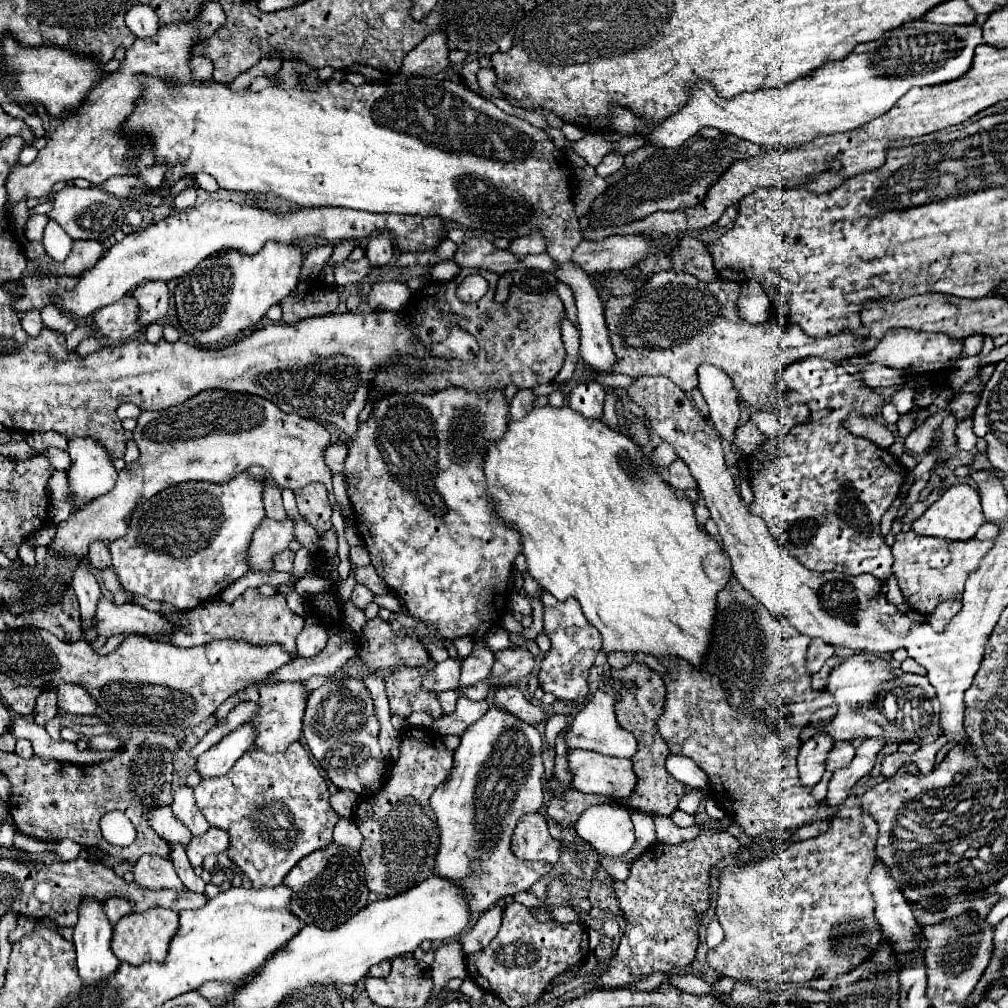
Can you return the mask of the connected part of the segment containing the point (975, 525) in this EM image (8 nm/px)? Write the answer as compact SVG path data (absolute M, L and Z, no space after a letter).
M954 483L934 505L926 509L926 513L918 521L912 523L912 527L920 535L942 537L942 539L952 539L952 541L966 541L966 539L974 539L978 529L984 523L986 521L984 521L978 491L968 483Z

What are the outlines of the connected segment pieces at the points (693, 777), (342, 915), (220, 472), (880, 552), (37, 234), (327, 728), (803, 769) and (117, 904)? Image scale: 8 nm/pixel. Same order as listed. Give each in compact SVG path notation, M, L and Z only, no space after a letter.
M670 754L666 758L666 769L672 773L680 783L694 787L694 789L708 789L708 777L704 777L704 773L700 773L700 767L694 765L688 757L680 757L680 755Z
M336 843L328 845L328 849L320 849L304 857L304 861L300 861L300 865L296 865L296 869L292 869L292 873L288 873L282 883L292 891L292 913L306 925L316 925L320 929L334 929L346 923L352 915L366 907L370 893L358 851L340 849Z
M210 389L192 399L138 417L134 441L140 447L140 459L118 473L116 487L106 495L76 509L66 521L56 525L56 535L48 553L64 559L84 559L94 541L116 541L126 535L130 517L140 499L150 499L170 485L184 481L226 483L250 465L264 467L282 489L300 489L308 483L324 483L332 489L332 475L324 463L324 447L330 433L314 419L288 415L272 401L250 393Z
M806 357L788 365L782 377L788 389L796 389L798 393L812 397L808 403L812 419L806 425L794 427L786 439L768 437L758 453L752 455L754 459L760 459L760 473L754 471L752 463L748 465L752 469L750 487L754 493L754 501L748 509L752 515L764 519L772 539L786 553L792 553L792 557L796 557L804 567L812 571L840 571L846 575L870 573L880 581L886 581L892 575L892 553L880 533L880 519L898 497L906 479L906 469L888 451L878 449L868 439L850 435L844 429L844 419L852 411L874 415L882 405L882 397L874 389L860 387L860 381L854 381L842 365L832 365L818 357Z
M32 215L26 223L26 237L28 241L42 241L42 233L48 223L46 215Z
M344 677L308 695L302 737L338 791L372 795L384 785L388 769L378 747L378 729L380 723L374 713L374 699L360 679Z
M816 733L810 741L806 741L798 755L798 771L804 787L814 787L824 771L826 771L826 755L832 751L834 741L826 733Z
M112 897L112 899L104 901L104 909L108 913L108 919L112 919L112 923L116 923L120 917L132 913L130 903L126 899L120 899L120 897Z

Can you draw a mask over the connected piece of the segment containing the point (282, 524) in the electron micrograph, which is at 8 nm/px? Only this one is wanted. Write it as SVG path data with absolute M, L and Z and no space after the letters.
M266 517L254 531L252 543L248 547L248 567L256 573L274 571L274 557L280 551L288 549L292 539L294 539L294 523L290 519L272 521Z

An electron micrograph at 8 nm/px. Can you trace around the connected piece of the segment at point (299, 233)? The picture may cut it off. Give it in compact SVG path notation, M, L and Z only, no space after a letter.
M208 199L198 207L176 213L160 223L154 223L142 231L126 235L122 241L112 245L108 253L96 263L96 267L78 275L78 283L72 289L56 289L54 303L62 313L74 317L88 317L94 311L120 301L128 291L146 281L170 281L192 271L202 259L222 249L240 249L242 253L258 253L266 241L298 243L304 237L324 237L330 243L342 239L364 239L372 235L372 229L388 231L396 237L402 251L424 251L438 247L446 235L444 221L438 217L416 217L416 215L380 215L354 209L302 209L294 213L274 213L258 207L238 205L232 201Z

